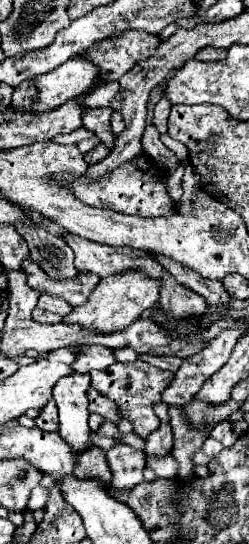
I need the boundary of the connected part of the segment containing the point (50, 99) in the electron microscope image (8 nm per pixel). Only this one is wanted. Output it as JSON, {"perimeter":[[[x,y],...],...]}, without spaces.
{"perimeter":[[[85,48],[83,52],[71,56],[71,60],[67,60],[59,68],[43,76],[35,76],[33,80],[37,88],[33,100],[35,104],[27,112],[31,114],[51,112],[61,104],[65,104],[67,100],[87,94],[97,82],[99,82],[99,66],[91,62]]]}

